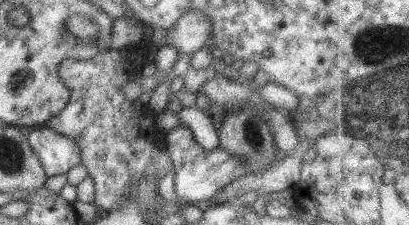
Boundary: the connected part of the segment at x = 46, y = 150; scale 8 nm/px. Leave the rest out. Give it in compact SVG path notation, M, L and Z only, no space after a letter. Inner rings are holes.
M52 129L27 132L33 153L39 157L47 177L68 173L81 163L78 144Z

